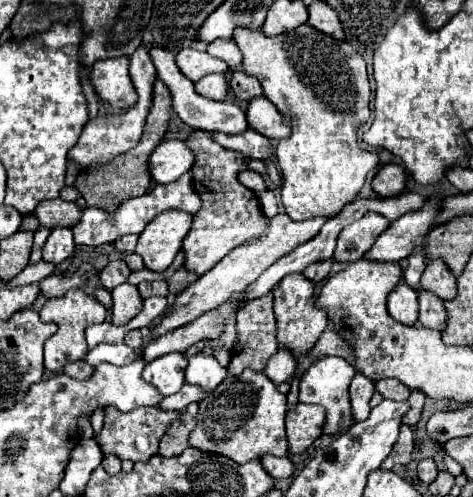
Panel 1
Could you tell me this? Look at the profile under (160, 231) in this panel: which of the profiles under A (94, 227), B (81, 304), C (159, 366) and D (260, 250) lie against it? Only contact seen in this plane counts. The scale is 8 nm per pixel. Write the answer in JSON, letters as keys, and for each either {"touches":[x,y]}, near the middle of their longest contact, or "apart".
{"A":{"touches":[164,211]},"B":"apart","C":"apart","D":"apart"}

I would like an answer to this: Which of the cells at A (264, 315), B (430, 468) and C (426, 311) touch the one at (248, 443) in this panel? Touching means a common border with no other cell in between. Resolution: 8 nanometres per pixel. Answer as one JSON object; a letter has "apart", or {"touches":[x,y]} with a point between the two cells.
{"A":{"touches":[243,370]},"B":"apart","C":"apart"}

